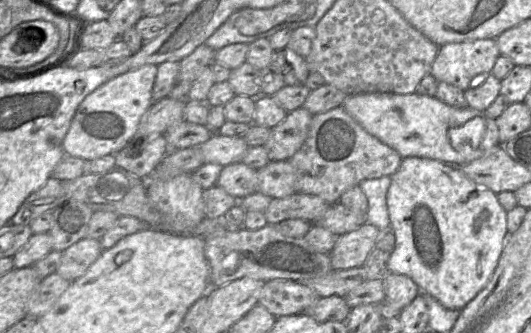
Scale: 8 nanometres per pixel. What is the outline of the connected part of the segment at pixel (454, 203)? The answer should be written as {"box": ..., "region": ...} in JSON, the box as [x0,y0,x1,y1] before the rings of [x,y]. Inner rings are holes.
{"box":[387,157,509,310],"region":[[[406,157],[401,161],[401,166],[396,173],[391,176],[390,187],[387,192],[387,207],[390,217],[390,230],[394,233],[396,244],[387,262],[387,273],[402,274],[410,277],[425,295],[435,298],[445,308],[451,310],[462,310],[470,304],[479,293],[486,287],[491,279],[502,254],[505,242],[509,236],[507,229],[507,211],[500,204],[497,194],[486,187],[481,187],[468,178],[460,167],[452,166],[441,161],[421,158]]]}

